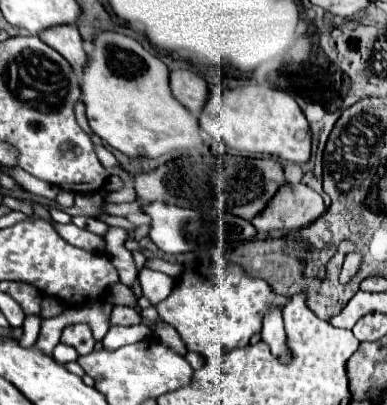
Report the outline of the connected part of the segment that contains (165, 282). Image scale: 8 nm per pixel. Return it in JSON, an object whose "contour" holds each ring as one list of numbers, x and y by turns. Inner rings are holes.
{"contour":[[142,266,142,270,138,272,138,280,140,280,144,294,150,298,152,304,162,302,172,292,172,284,174,284,170,276,166,276,164,272,152,270,148,266]]}

